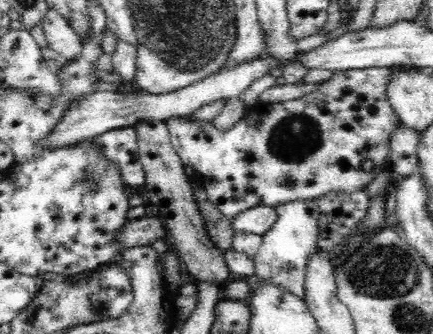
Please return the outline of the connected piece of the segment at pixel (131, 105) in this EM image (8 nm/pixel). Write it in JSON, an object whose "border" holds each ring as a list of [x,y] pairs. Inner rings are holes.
{"border":[[[264,55],[233,67],[224,67],[210,76],[178,89],[168,94],[150,94],[146,92],[138,93],[118,93],[116,91],[98,91],[92,92],[86,96],[80,96],[70,102],[70,106],[62,112],[62,118],[52,128],[48,138],[38,140],[36,145],[44,149],[53,149],[54,147],[70,147],[84,139],[94,139],[103,132],[120,128],[132,127],[142,120],[162,120],[178,116],[188,116],[196,112],[204,104],[212,104],[214,100],[220,98],[237,98],[244,92],[254,80],[268,74],[272,68],[278,66],[276,58],[270,55]]]}

